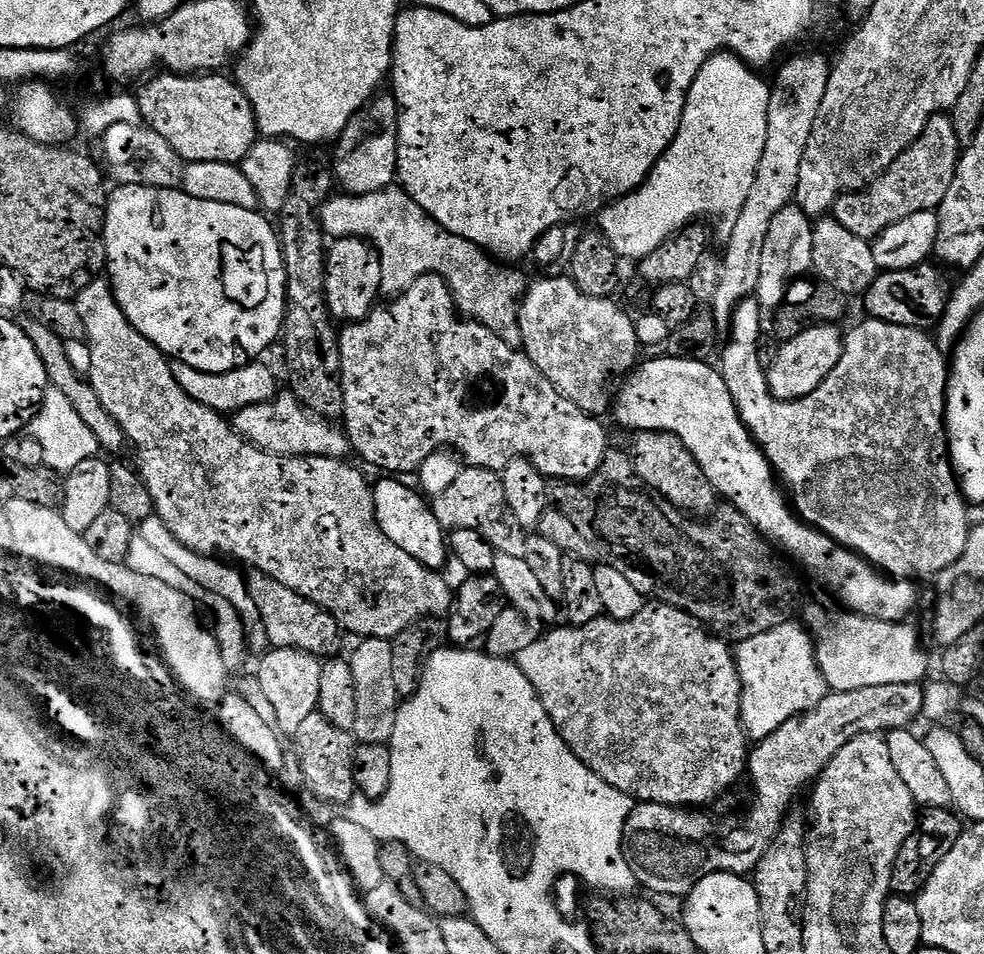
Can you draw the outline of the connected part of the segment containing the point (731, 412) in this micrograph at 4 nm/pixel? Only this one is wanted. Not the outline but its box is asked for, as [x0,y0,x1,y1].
[611,354,920,624]

